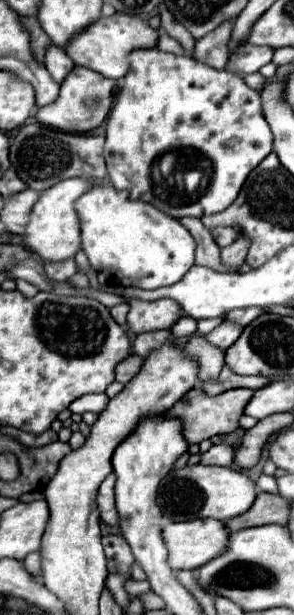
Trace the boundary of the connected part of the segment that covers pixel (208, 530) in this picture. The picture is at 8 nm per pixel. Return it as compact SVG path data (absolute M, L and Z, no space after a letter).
M204 518L166 524L162 538L168 548L168 564L174 570L196 570L226 548L228 532L220 520Z

